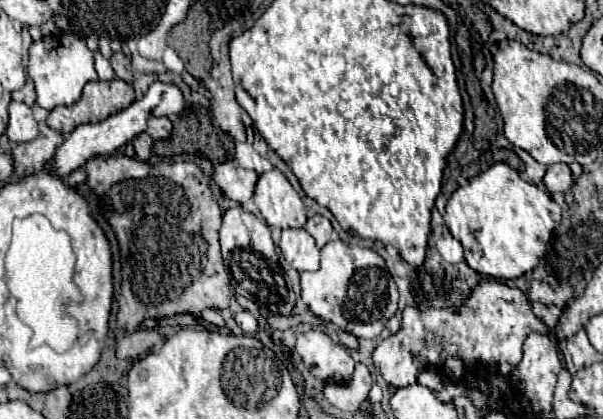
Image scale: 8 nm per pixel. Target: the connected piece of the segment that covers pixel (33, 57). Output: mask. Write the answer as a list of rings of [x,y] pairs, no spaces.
[[[61,33],[51,41],[51,45],[33,41],[33,45],[29,47],[27,73],[35,83],[37,105],[47,111],[51,111],[59,105],[77,103],[85,83],[99,79],[95,73],[95,67],[93,67],[93,53],[89,51],[85,39],[75,33]]]

